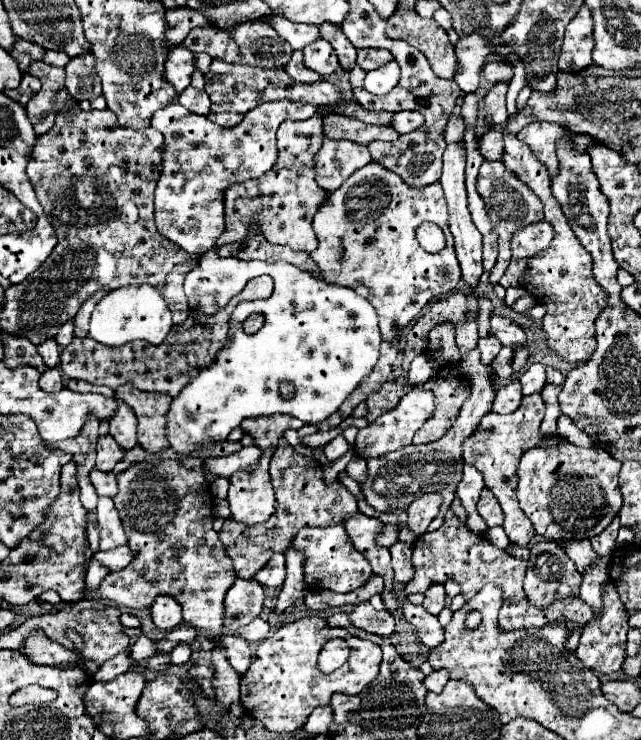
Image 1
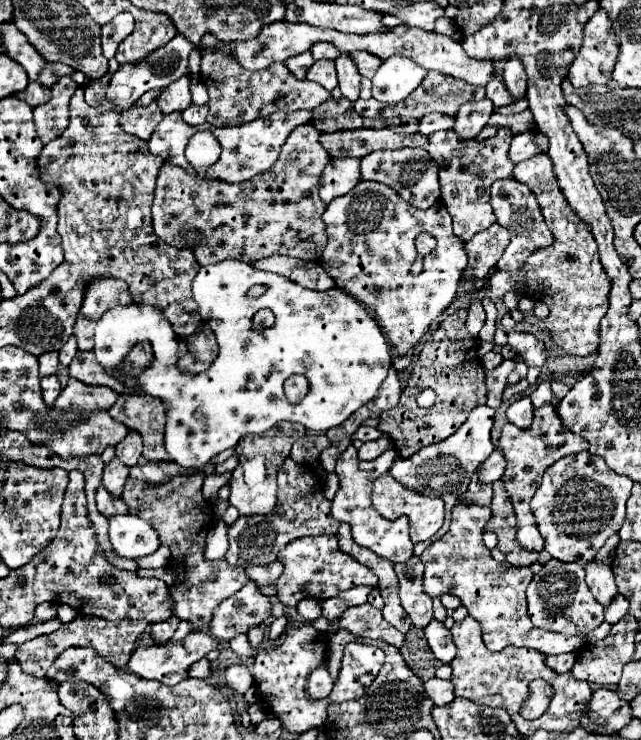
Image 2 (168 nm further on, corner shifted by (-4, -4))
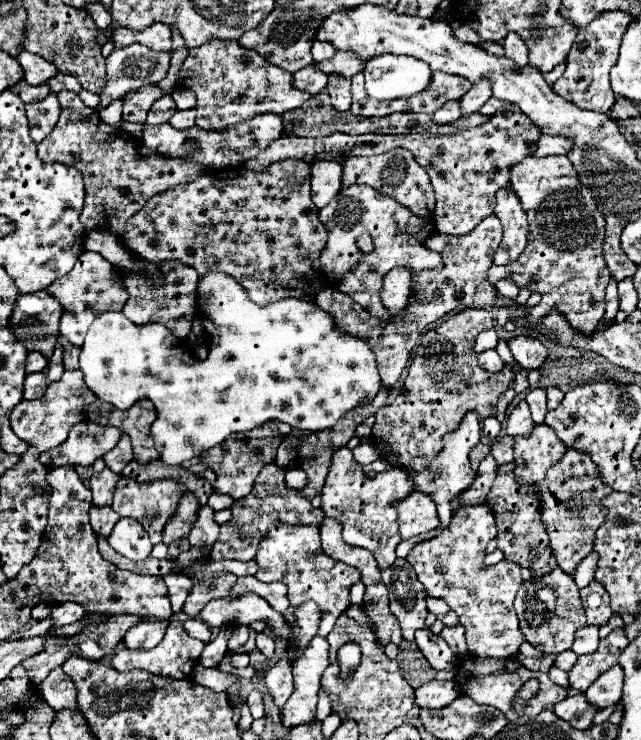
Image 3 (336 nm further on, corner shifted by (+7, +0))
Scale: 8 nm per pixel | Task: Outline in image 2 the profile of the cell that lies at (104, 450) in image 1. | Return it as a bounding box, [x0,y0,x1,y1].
[102,456,128,496]

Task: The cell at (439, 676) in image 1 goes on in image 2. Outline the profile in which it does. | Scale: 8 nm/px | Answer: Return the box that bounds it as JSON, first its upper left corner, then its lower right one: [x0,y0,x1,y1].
[424,678,454,706]

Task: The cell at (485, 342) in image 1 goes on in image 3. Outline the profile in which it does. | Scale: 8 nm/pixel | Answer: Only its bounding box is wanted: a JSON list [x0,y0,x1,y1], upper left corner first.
[479,350,505,372]

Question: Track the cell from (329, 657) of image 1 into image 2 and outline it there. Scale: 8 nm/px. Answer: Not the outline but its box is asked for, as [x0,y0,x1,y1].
[306,662,334,698]

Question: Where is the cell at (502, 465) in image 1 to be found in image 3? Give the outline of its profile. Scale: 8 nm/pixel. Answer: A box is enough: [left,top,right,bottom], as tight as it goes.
[515,424,567,484]

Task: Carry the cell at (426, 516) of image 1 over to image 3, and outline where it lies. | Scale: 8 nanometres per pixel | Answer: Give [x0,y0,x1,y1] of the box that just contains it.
[395,492,439,538]

